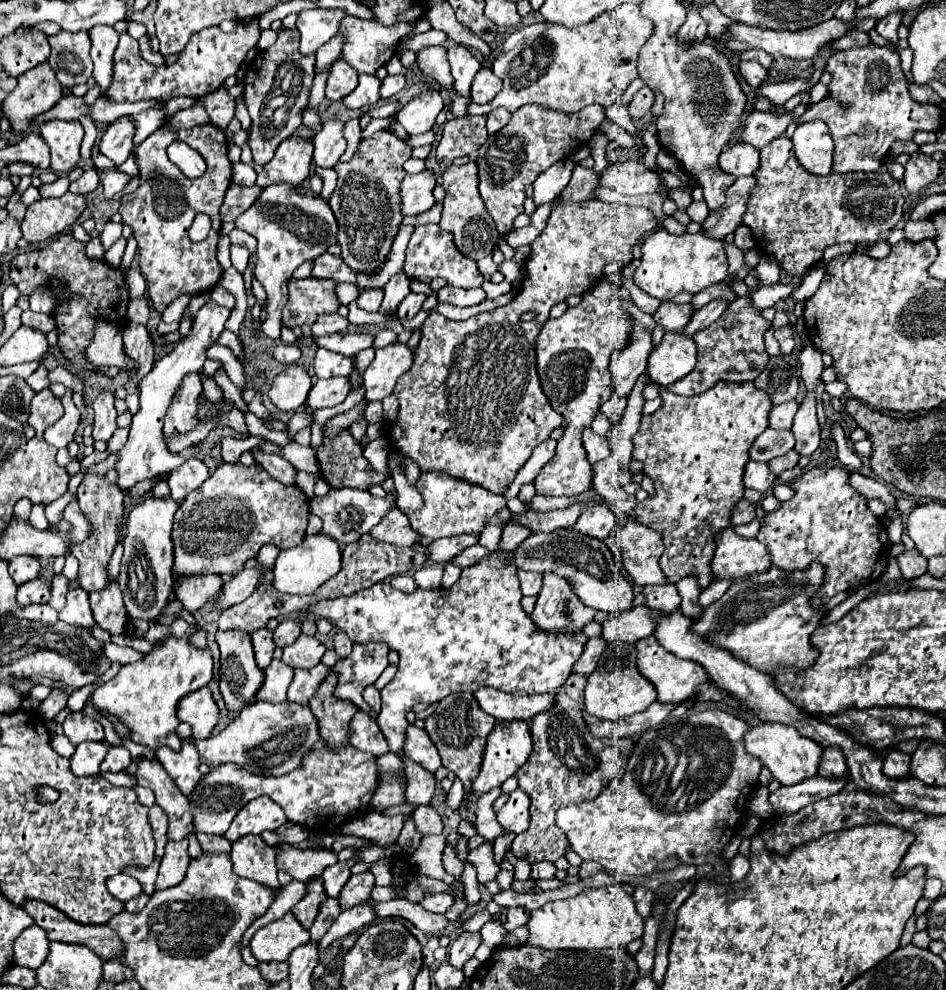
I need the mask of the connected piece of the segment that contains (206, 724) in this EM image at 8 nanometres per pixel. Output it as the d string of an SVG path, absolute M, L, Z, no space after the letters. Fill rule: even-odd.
M199 688L195 692L189 692L179 700L177 704L177 718L181 722L191 724L193 738L203 740L211 736L211 730L215 728L219 720L219 708L209 692L209 688Z

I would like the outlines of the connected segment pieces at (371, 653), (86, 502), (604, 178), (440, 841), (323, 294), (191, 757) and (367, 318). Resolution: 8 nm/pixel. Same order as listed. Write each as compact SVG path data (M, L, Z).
M353 644L351 656L335 664L335 672L339 672L339 688L335 688L335 696L351 700L357 708L364 708L369 713L371 708L361 692L369 684L375 684L387 668L387 652L389 648L385 644Z
M83 472L83 480L77 488L77 502L83 508L85 516L91 520L91 524L95 524L95 532L91 532L91 536L83 544L79 544L79 548L71 548L71 554L79 561L77 579L85 592L103 590L111 582L107 574L107 564L111 560L111 554L119 542L123 528L123 498L123 490L117 484L107 482L105 476L95 472Z
M621 162L611 164L601 174L601 186L621 194L653 194L661 192L661 178L643 162Z
M439 834L439 836L423 836L419 848L409 856L409 862L411 862L411 866L413 866L415 872L425 874L425 876L431 876L431 878L439 878L439 880L447 882L449 894L453 898L463 896L463 894L457 894L453 890L455 878L449 876L445 872L445 868L443 868L443 862L441 862L443 848L445 848L445 836L443 834Z
M291 278L289 286L289 300L283 308L283 326L295 328L309 324L313 326L317 316L321 314L335 314L339 308L339 298L335 294L335 280L319 280L319 278Z
M183 744L181 752L173 752L171 748L163 746L155 752L159 762L163 764L165 772L171 776L171 780L177 784L177 788L189 796L195 788L195 784L201 780L199 768L199 752L195 744Z
M356 300L349 304L348 309L348 320L351 324L355 325L379 324L382 321L399 320L396 314L392 315L391 317L387 317L379 312L367 312L357 306Z

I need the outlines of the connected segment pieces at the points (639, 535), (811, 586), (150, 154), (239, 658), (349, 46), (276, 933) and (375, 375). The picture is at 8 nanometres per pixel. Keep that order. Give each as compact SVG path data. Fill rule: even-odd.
M629 520L615 532L615 541L621 548L621 560L633 584L647 586L667 582L659 568L659 558L663 554L659 532Z
M819 562L797 572L771 566L763 574L735 580L723 598L703 612L703 620L695 622L693 628L711 644L727 648L759 672L771 672L777 664L809 668L819 658L819 650L811 644L811 634L829 614L825 606L811 606L811 598L823 584L825 568ZM755 604L761 604L761 614Z
M211 124L181 130L169 130L163 126L149 134L139 146L135 146L133 154L139 168L141 184L133 192L131 202L121 202L119 214L123 218L123 224L131 226L133 236L139 244L139 264L147 280L147 294L151 298L151 304L157 312L163 312L165 306L179 294L195 296L207 292L221 278L223 270L217 262L217 242L221 228L219 206L233 180L233 164L227 158L225 134ZM175 140L189 144L203 156L207 164L203 176L191 180L167 158L165 144L171 144ZM197 212L209 214L213 224L209 238L205 238L203 242L191 242L187 236L187 230Z
M225 630L217 632L215 636L219 650L221 650L221 666L219 666L219 690L229 710L241 710L245 708L245 702L255 694L255 688L263 682L263 670L255 664L253 658L253 646L249 632L243 630Z
M345 16L341 22L341 32L345 34L345 44L343 44L343 54L341 58L349 62L359 74L375 74L379 66L385 66L385 62L397 52L399 40L413 32L415 24L393 24L393 26L383 26L375 20L361 20L355 16Z
M291 912L259 928L251 938L251 952L259 962L287 962L289 954L309 942L309 932Z
M389 344L375 350L375 360L363 372L365 400L383 400L391 394L399 376L411 368L413 352L405 344Z

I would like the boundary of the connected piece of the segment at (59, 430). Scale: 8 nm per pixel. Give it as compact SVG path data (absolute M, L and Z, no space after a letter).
M67 388L61 398L64 415L53 426L49 426L44 433L45 441L57 449L65 448L73 440L73 434L81 420L81 413L73 402L72 394L72 389Z

